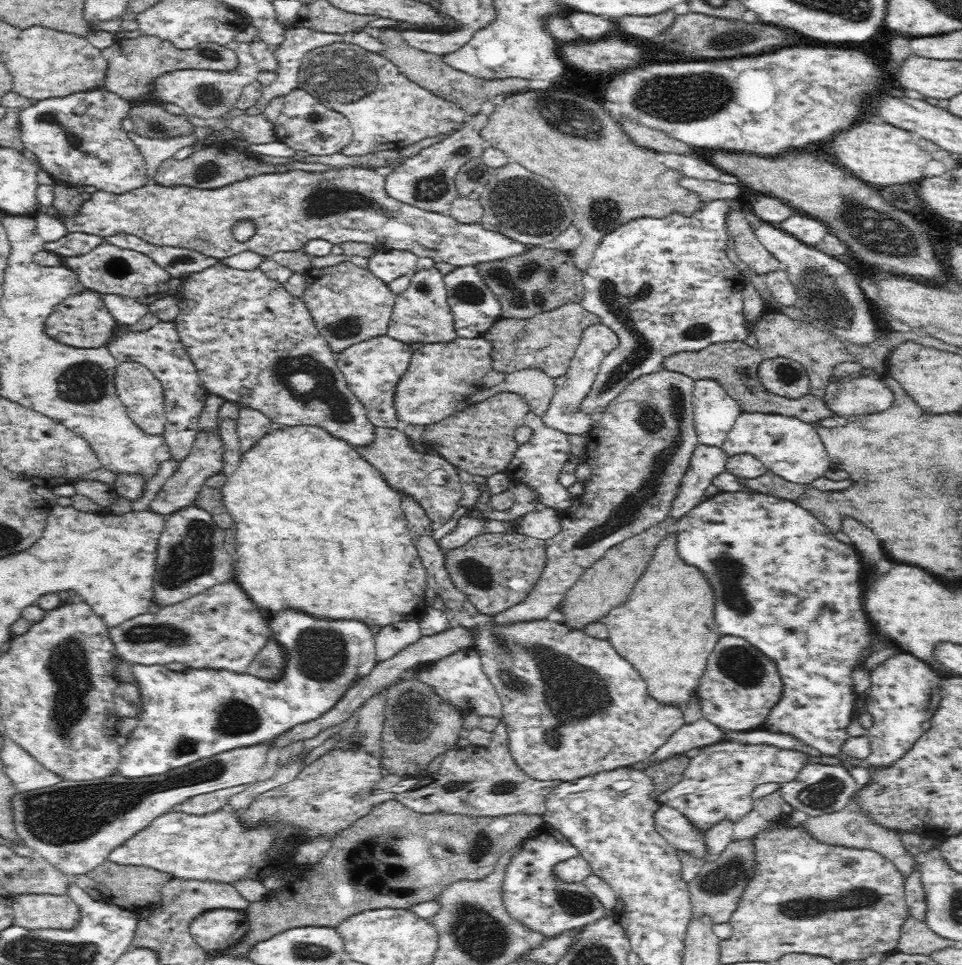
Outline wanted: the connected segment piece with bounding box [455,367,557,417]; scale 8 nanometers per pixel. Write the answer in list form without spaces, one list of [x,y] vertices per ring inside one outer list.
[[[538,367],[515,370],[506,373],[505,379],[498,386],[476,390],[467,399],[460,402],[455,410],[462,411],[465,407],[477,403],[484,397],[492,396],[492,394],[510,392],[519,394],[529,406],[529,412],[534,412],[541,417],[557,388],[554,379]]]

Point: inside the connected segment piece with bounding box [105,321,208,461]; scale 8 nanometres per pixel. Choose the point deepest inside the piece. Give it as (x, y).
(159, 349)

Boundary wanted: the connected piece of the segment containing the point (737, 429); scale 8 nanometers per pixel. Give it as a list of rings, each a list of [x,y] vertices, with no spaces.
[[[741,412],[721,447],[730,457],[742,453],[754,455],[771,474],[798,485],[811,485],[816,478],[824,477],[832,465],[815,424],[772,412]]]

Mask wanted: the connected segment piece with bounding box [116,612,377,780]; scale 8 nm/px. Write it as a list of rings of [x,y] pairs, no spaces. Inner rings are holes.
[[[282,612],[278,616],[270,616],[269,627],[272,637],[288,652],[286,668],[279,681],[262,680],[248,674],[232,674],[226,670],[186,668],[186,672],[172,672],[164,665],[132,664],[131,671],[138,687],[140,709],[136,726],[127,735],[128,742],[120,746],[120,763],[116,774],[136,780],[158,776],[222,752],[276,739],[294,725],[310,722],[330,710],[359,678],[370,674],[377,663],[374,634],[362,622],[312,622],[304,614]]]

